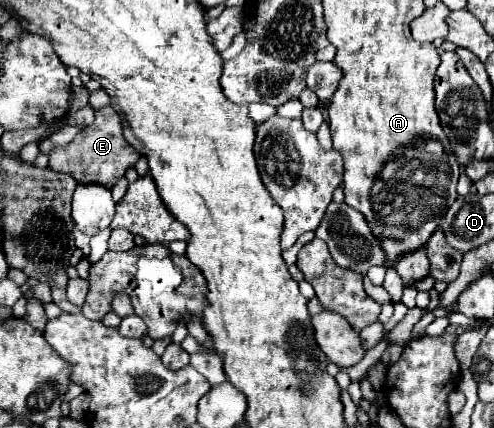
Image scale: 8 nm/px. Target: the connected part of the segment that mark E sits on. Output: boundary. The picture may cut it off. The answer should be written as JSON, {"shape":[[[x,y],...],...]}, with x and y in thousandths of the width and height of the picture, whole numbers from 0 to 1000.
{"shape":[[[200,252],[192,257],[204,276],[192,276],[192,285],[176,299],[168,299],[136,341],[128,346],[111,346],[99,360],[99,393],[111,402],[136,402],[144,411],[156,407],[156,425],[160,430],[200,430],[200,435],[217,435],[229,439],[229,430],[253,411],[253,402],[261,393],[273,388],[273,379],[281,374],[281,360],[273,346],[265,346],[249,313],[245,313],[245,271],[225,252]]]}

